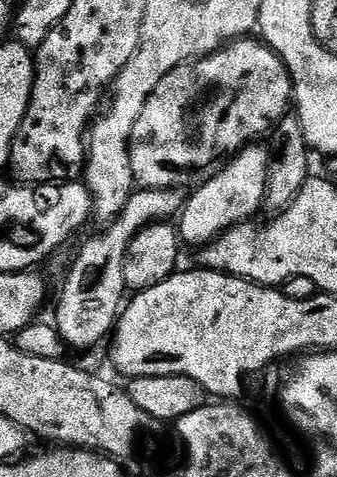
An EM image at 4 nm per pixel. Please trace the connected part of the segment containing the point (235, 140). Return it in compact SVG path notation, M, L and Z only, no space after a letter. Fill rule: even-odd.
M247 36L241 40L235 40L223 46L221 50L217 50L215 54L187 62L184 66L177 66L172 72L168 72L168 76L164 76L164 80L160 80L160 84L156 84L152 96L144 104L144 112L140 112L140 120L136 120L136 128L132 128L130 137L132 172L134 181L139 187L148 190L173 190L179 185L178 181L182 178L182 170L188 169L189 166L194 170L206 170L217 158L227 157L226 159L229 159L231 156L237 155L243 148L262 140L266 133L267 137L277 127L280 119L286 117L292 106L294 83L290 81L290 74L286 71L286 65L282 63L281 58L265 42L261 40L253 42L252 39L253 37Z

